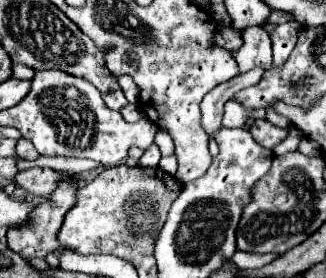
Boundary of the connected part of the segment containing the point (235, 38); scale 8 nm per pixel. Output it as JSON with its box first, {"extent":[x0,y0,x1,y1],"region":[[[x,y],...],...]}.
{"extent":[214,27,243,51],"region":[[[220,27],[214,35],[214,46],[222,47],[230,51],[238,50],[243,44],[240,32],[229,27]]]}

